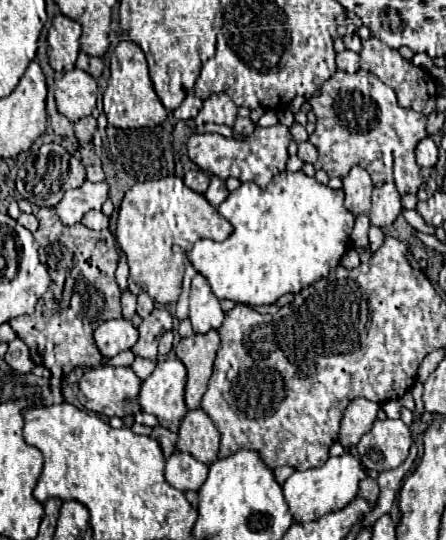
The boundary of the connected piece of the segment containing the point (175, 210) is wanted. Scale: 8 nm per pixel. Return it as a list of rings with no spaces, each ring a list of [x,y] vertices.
[[[174,175],[136,183],[124,195],[116,229],[116,241],[128,255],[128,289],[134,295],[146,291],[158,303],[178,301],[190,247],[204,237],[222,241],[230,237],[232,231],[234,227],[222,215],[218,215],[218,209],[210,205],[202,193],[190,191],[180,177]]]

